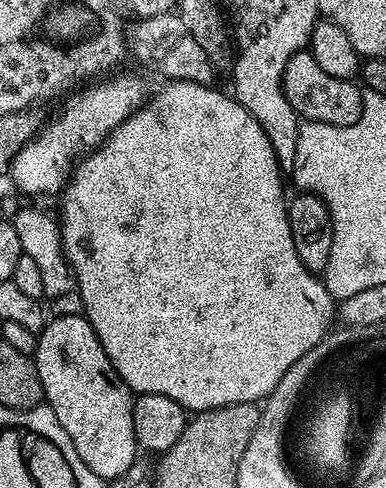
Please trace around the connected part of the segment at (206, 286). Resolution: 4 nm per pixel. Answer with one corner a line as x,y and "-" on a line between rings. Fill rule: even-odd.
173,79
167,83
156,96
149,98
139,109
135,110
127,120
125,120
114,132
116,138
116,167
80,167
76,172
71,172
66,186
63,188
62,196
64,200
60,203
60,217
58,224
60,228
60,240
63,243
63,255
72,268
72,274
75,276
75,290
80,290
80,299
84,302
82,314
88,323
94,329
98,341
102,341
102,349
106,349
106,357
110,357
112,368
120,376
120,382
131,387
133,392
140,395
161,395
170,397
178,401
185,409
192,413
218,409
226,405
235,403
256,403
257,401
267,400
272,391
282,381
282,377
287,371
299,361
304,355
308,355
319,345
324,336
329,334
330,328
334,323
334,300
332,295
324,287
323,278
317,277
313,272
302,265
298,257
298,249
294,249
294,237
290,237
290,221
288,220
288,203
286,195
284,199
284,183
279,163
276,160
274,149
271,147
270,140
267,139
262,125
256,120
250,112
241,105
231,94
223,95
220,91
215,91
215,86
207,83
191,83
186,79

